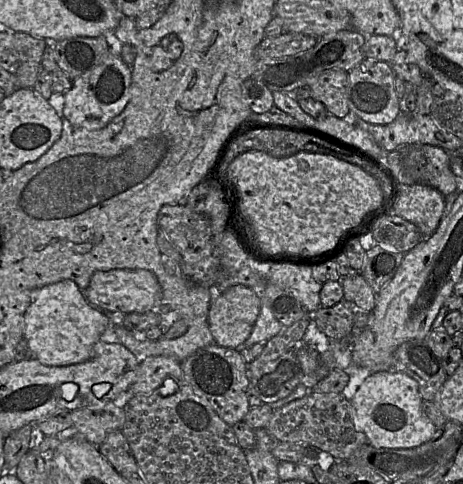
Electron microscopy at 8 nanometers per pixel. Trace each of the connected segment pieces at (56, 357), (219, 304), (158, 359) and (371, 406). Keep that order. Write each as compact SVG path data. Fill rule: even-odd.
M62 280L46 285L33 293L24 320L24 339L35 358L47 366L69 366L83 363L91 358L95 344L100 341L110 325L110 314L91 306L74 281Z
M236 285L216 295L208 325L217 346L237 349L250 336L260 313L261 299L252 288Z
M165 356L148 357L139 363L136 379L128 391L133 395L150 394L169 376L183 380L181 362Z
M394 370L369 375L352 398L355 423L376 448L415 448L428 442L437 427L424 415L419 385L409 375Z

